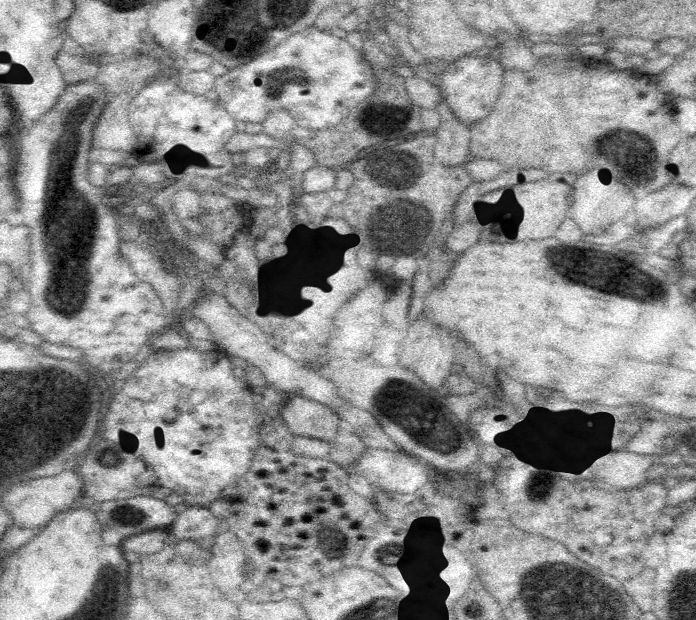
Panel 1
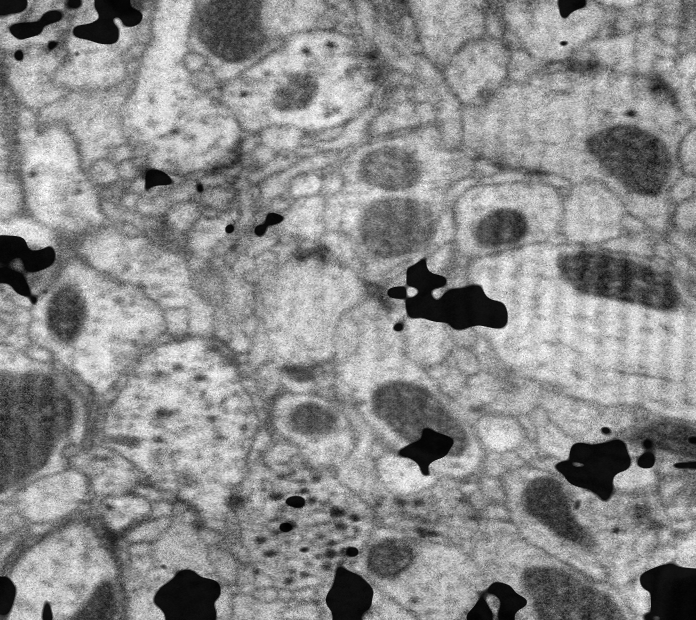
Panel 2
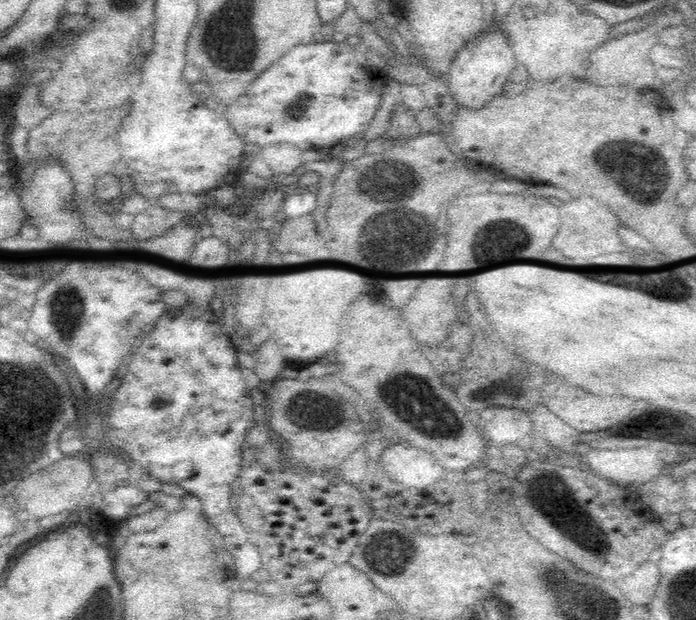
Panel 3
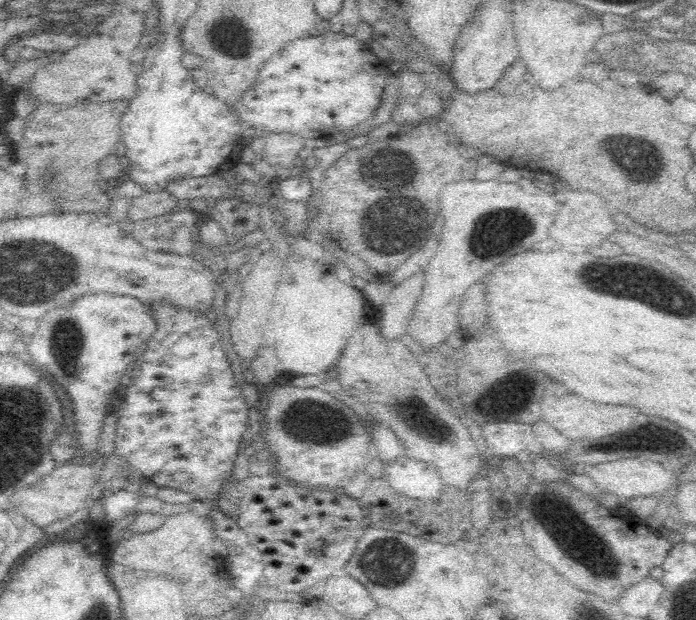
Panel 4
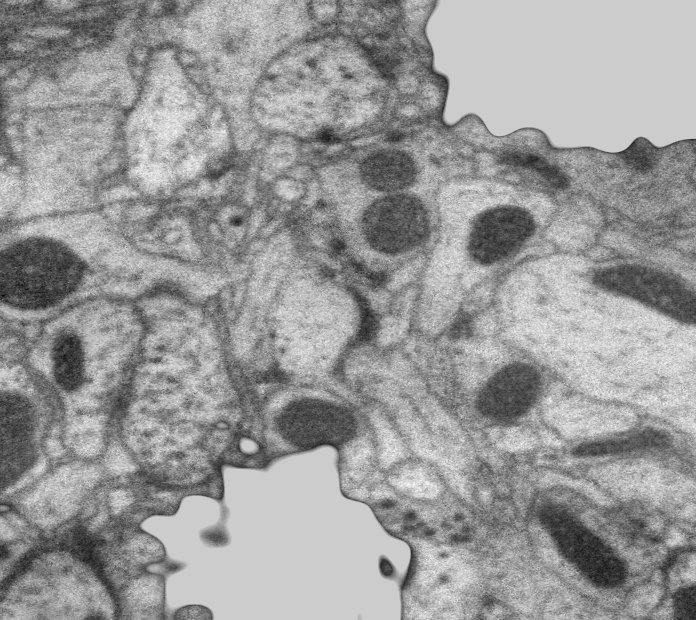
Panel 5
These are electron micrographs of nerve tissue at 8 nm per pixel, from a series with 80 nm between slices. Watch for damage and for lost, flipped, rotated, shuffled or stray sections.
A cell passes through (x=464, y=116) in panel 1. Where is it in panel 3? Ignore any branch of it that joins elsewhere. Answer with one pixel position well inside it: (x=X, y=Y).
(x=478, y=74)

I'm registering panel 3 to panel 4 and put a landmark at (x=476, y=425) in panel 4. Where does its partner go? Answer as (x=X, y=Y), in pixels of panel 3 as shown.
(x=476, y=413)

